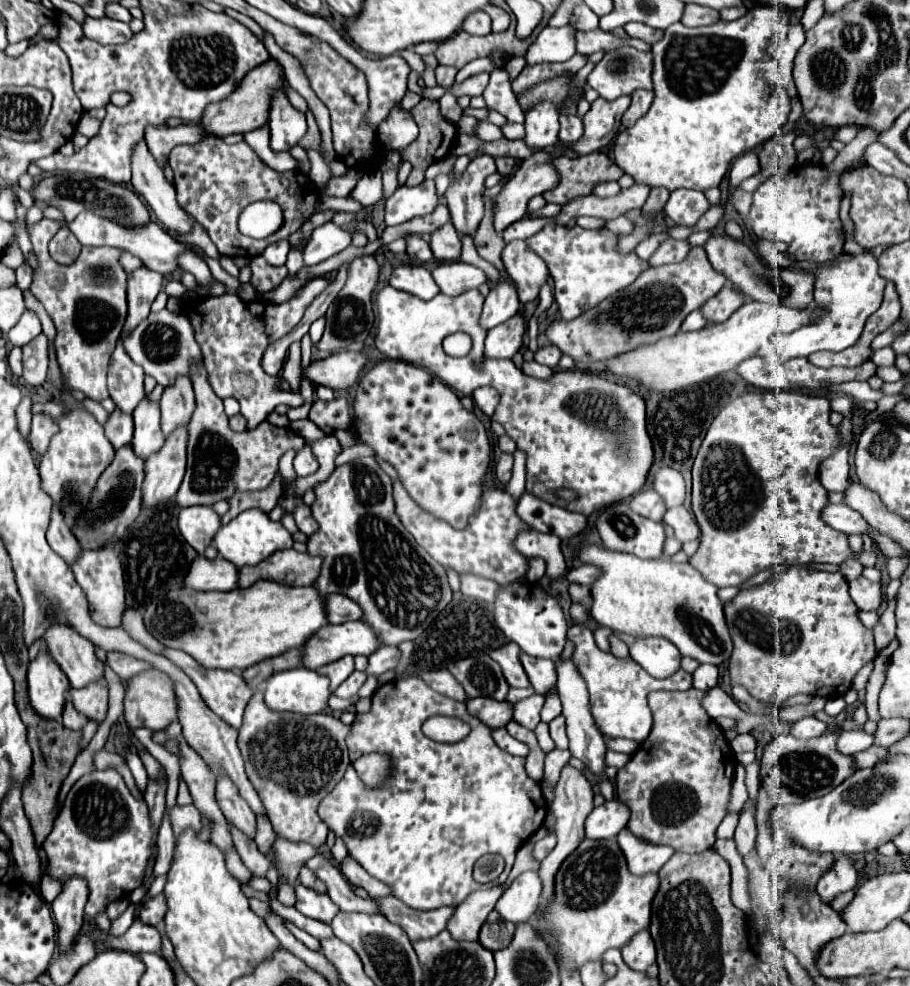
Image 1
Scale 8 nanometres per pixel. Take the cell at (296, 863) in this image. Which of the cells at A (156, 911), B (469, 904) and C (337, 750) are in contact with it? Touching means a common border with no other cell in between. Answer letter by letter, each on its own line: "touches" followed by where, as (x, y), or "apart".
A: apart
B: apart
C: touches (297, 841)

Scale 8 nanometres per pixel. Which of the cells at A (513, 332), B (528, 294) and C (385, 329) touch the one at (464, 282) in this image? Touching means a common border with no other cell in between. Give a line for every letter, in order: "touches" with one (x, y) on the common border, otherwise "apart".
A: apart
B: apart
C: touches (458, 294)

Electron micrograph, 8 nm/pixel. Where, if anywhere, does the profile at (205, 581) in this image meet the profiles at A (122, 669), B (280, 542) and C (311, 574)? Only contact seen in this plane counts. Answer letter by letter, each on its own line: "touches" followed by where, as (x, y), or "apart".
A: apart
B: touches (229, 561)
C: touches (237, 577)

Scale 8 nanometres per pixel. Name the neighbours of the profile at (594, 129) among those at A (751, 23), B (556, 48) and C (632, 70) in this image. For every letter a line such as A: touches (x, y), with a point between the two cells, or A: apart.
A: touches (616, 135)
B: apart
C: touches (613, 99)

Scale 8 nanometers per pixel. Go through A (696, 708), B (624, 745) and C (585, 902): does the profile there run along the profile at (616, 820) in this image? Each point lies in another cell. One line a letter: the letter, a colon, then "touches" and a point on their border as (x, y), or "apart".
A: touches (625, 807)
B: apart
C: touches (600, 839)

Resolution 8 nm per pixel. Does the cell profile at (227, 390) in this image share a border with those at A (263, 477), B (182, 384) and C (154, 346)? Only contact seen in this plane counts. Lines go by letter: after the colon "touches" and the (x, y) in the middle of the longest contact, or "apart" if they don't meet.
A: touches (209, 381)
B: apart
C: touches (194, 334)

